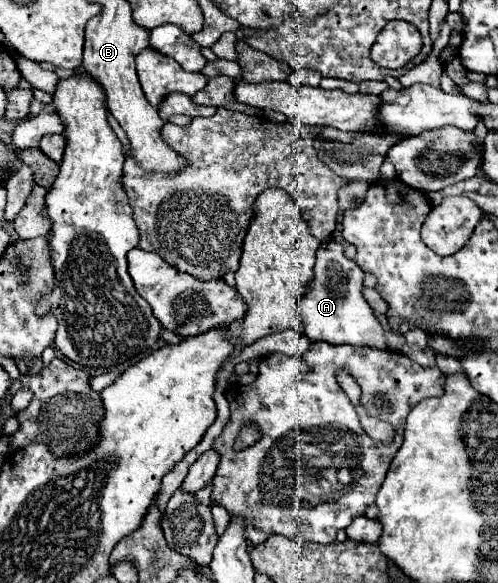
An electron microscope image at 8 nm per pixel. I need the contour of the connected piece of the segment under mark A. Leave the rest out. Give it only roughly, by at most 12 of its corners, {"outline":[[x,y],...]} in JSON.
{"outline":[[317,249],[299,303],[311,341],[387,349],[363,269]]}

